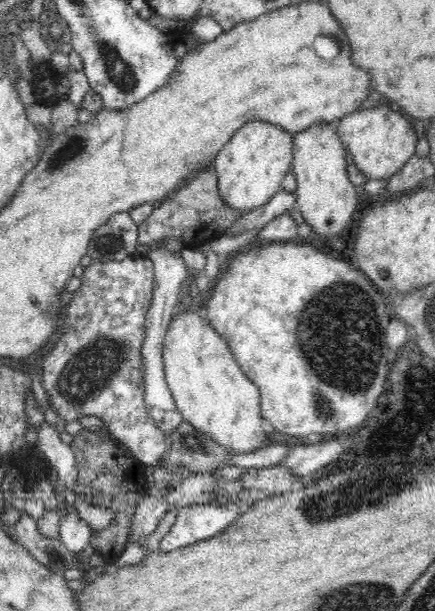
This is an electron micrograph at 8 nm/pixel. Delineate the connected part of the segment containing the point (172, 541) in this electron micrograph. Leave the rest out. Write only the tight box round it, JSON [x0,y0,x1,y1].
[160,500,241,552]

